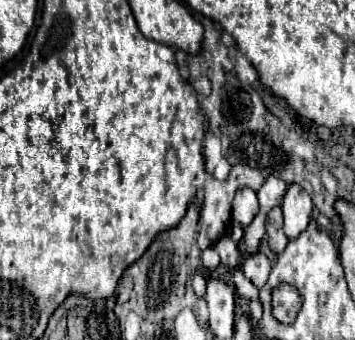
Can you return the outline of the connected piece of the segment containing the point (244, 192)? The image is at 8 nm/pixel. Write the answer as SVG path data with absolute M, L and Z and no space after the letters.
M240 188L232 200L232 218L248 226L258 212L258 196L250 188Z

